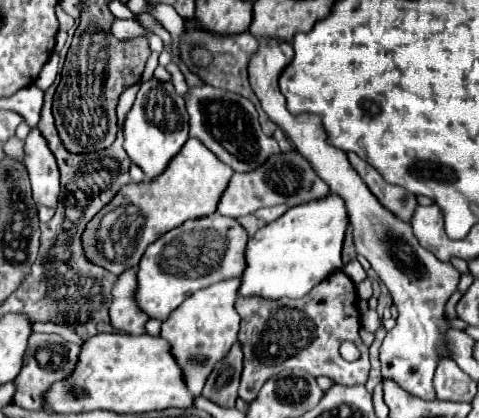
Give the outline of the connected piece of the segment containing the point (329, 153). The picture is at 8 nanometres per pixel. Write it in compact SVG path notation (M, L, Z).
M259 41L257 55L251 57L249 63L249 81L253 91L257 93L263 111L269 115L273 123L277 123L289 137L289 141L295 145L295 149L311 161L313 171L329 185L331 193L339 195L345 201L349 225L353 229L353 243L357 249L357 255L363 255L379 279L389 289L393 303L397 305L399 317L397 325L387 333L381 345L381 373L383 377L393 379L399 387L409 391L411 395L431 401L435 397L433 389L433 373L437 367L439 355L447 355L445 345L445 315L443 307L451 293L457 289L459 283L459 271L451 267L451 263L443 263L431 255L431 251L423 249L419 241L413 235L413 229L409 223L403 223L403 219L395 219L387 207L383 207L371 191L367 191L367 185L357 175L357 171L351 167L347 153L339 151L337 147L331 147L327 143L327 131L319 127L317 115L291 115L287 111L283 93L279 91L277 79L287 63L291 63L293 57L291 43L271 43L271 41Z

